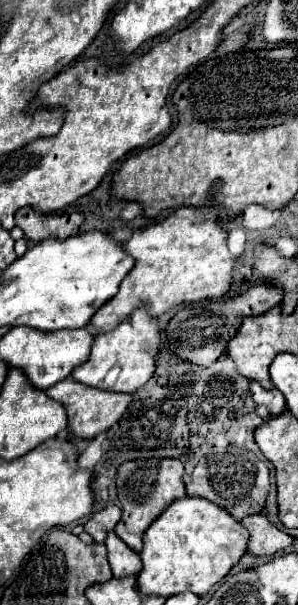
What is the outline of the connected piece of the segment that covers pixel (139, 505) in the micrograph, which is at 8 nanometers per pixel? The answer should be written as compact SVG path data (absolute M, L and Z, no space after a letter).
M141 459L141 461L127 461L117 471L117 495L123 507L123 517L115 527L115 533L133 549L143 549L143 533L147 527L177 499L183 499L185 485L183 485L183 463L179 459Z

